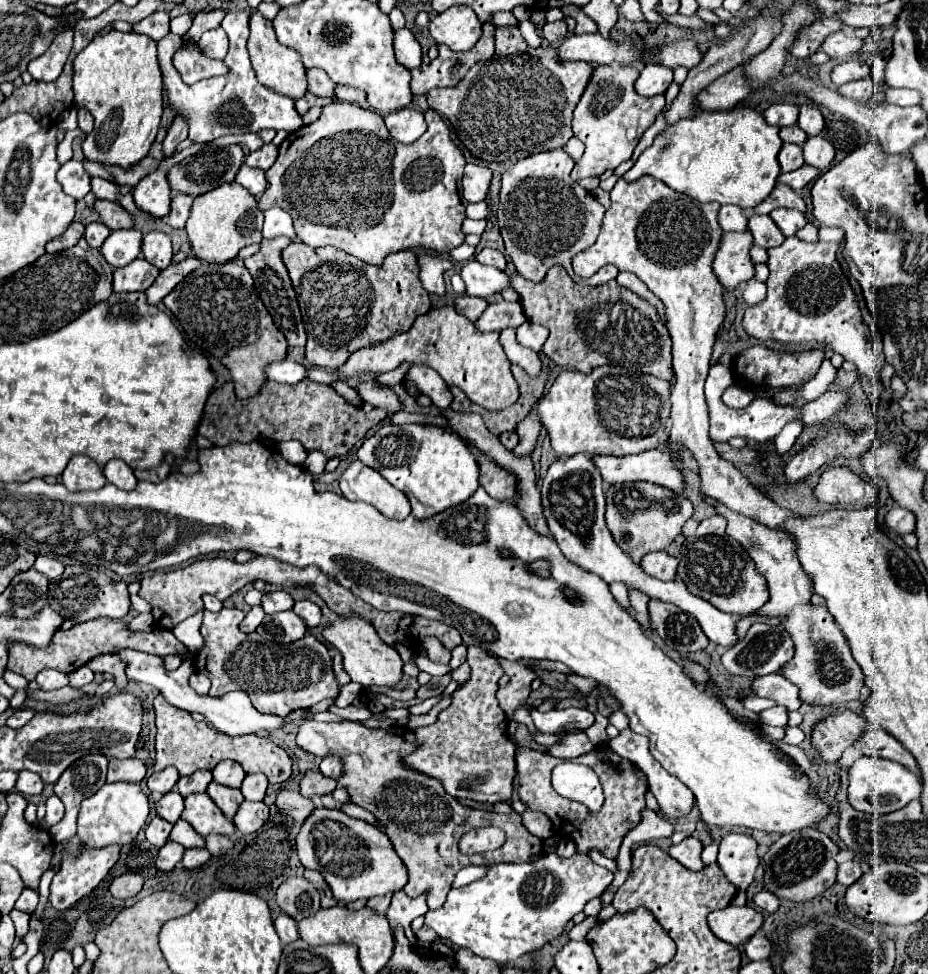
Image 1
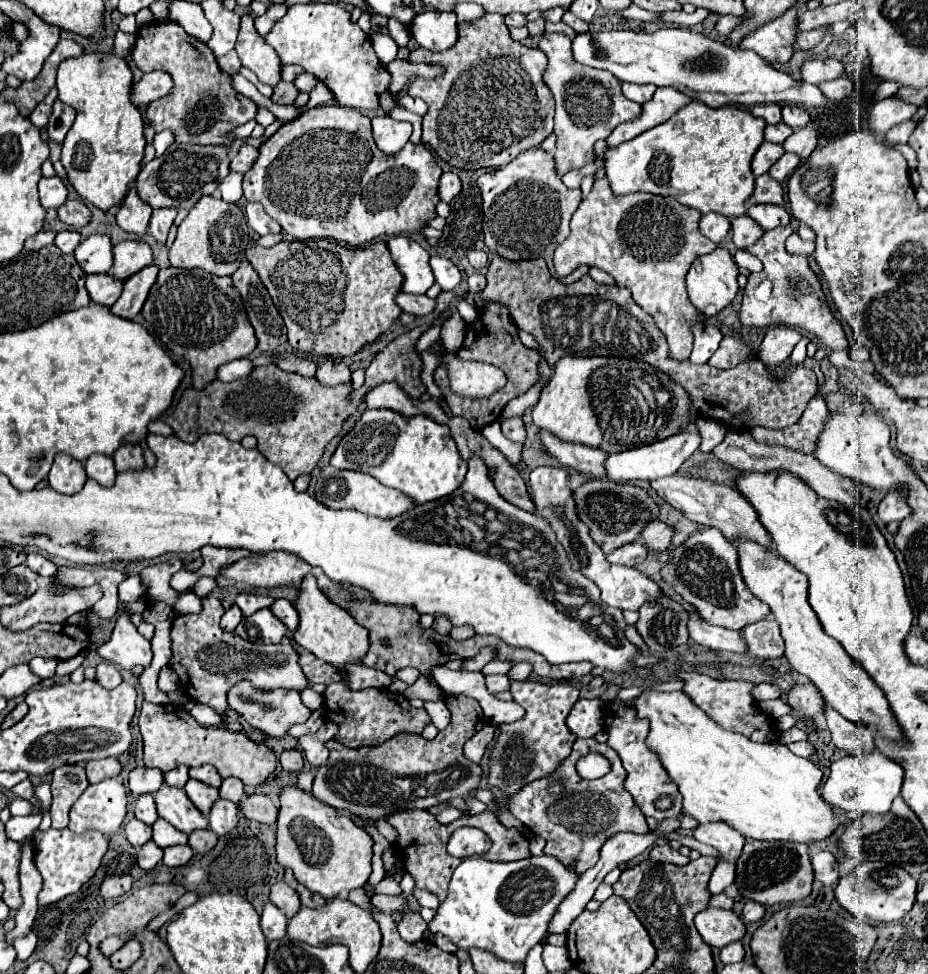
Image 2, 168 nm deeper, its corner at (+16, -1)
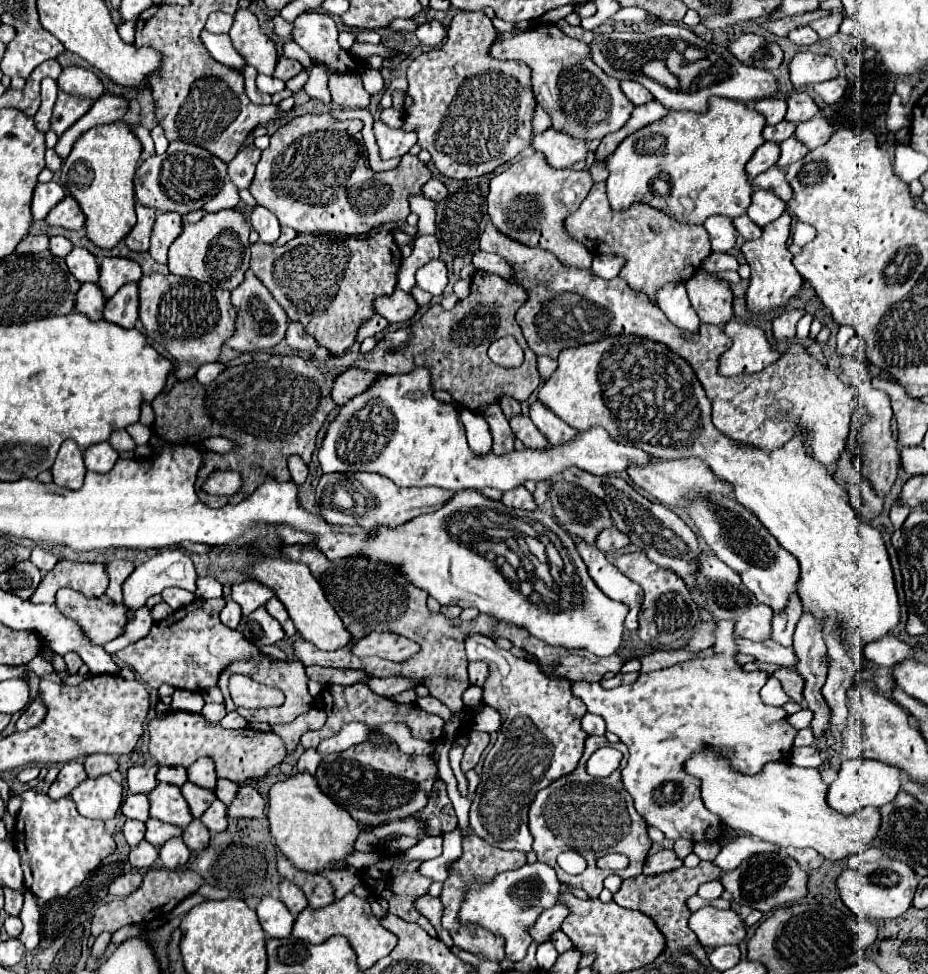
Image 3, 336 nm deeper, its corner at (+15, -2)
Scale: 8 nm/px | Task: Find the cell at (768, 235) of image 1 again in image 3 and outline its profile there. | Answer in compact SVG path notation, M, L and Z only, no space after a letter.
M739 216L739 218L735 218L735 220L733 220L733 226L735 226L735 230L741 234L743 240L757 240L757 238L761 236L761 228L755 226L755 224L749 220L749 216Z

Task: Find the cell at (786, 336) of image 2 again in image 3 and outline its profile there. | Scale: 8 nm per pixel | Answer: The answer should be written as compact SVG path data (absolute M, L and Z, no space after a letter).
M787 310L779 318L775 318L773 338L777 340L777 344L781 344L781 342L787 344L789 340L795 338L795 326L797 326L801 316L803 316L803 310Z

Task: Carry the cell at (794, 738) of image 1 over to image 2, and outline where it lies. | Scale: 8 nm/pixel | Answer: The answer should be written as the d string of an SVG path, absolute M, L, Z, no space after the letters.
M798 741L798 743L790 743L788 749L798 755L798 757L810 757L814 755L814 747L808 743L808 741Z

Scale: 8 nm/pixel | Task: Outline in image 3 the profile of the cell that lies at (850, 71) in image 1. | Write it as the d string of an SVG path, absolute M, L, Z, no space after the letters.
M813 52L797 54L789 64L789 72L795 88L807 86L807 84L819 84L839 76L835 68L835 60L831 56L819 56Z

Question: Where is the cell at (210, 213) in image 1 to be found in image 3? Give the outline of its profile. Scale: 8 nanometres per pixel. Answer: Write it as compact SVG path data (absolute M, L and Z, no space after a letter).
M219 210L215 214L205 214L199 222L183 226L183 232L171 244L167 262L169 272L233 290L243 282L243 274L249 268L249 232L251 224L239 210Z

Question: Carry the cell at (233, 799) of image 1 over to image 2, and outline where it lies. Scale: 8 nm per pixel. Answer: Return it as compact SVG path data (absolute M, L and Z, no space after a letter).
M190 779L184 787L188 799L196 805L196 809L202 813L202 815L208 815L208 809L214 805L214 801L218 799L218 789L210 787L210 785L202 785L200 781L196 779Z

